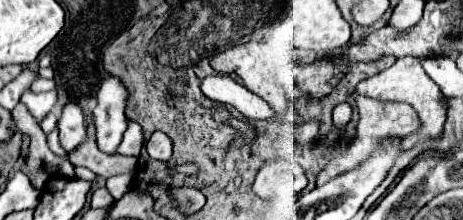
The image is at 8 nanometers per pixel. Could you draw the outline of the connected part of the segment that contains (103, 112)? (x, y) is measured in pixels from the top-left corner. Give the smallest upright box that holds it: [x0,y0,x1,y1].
[94,76,128,154]

